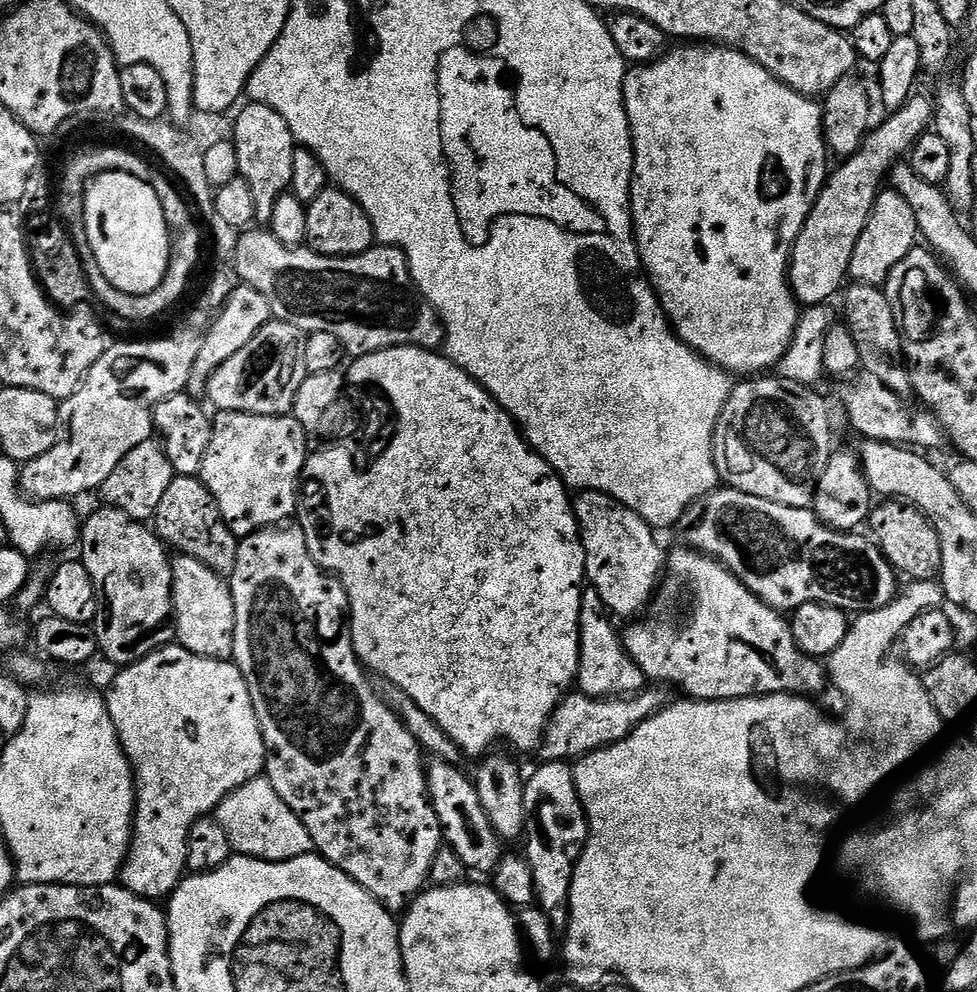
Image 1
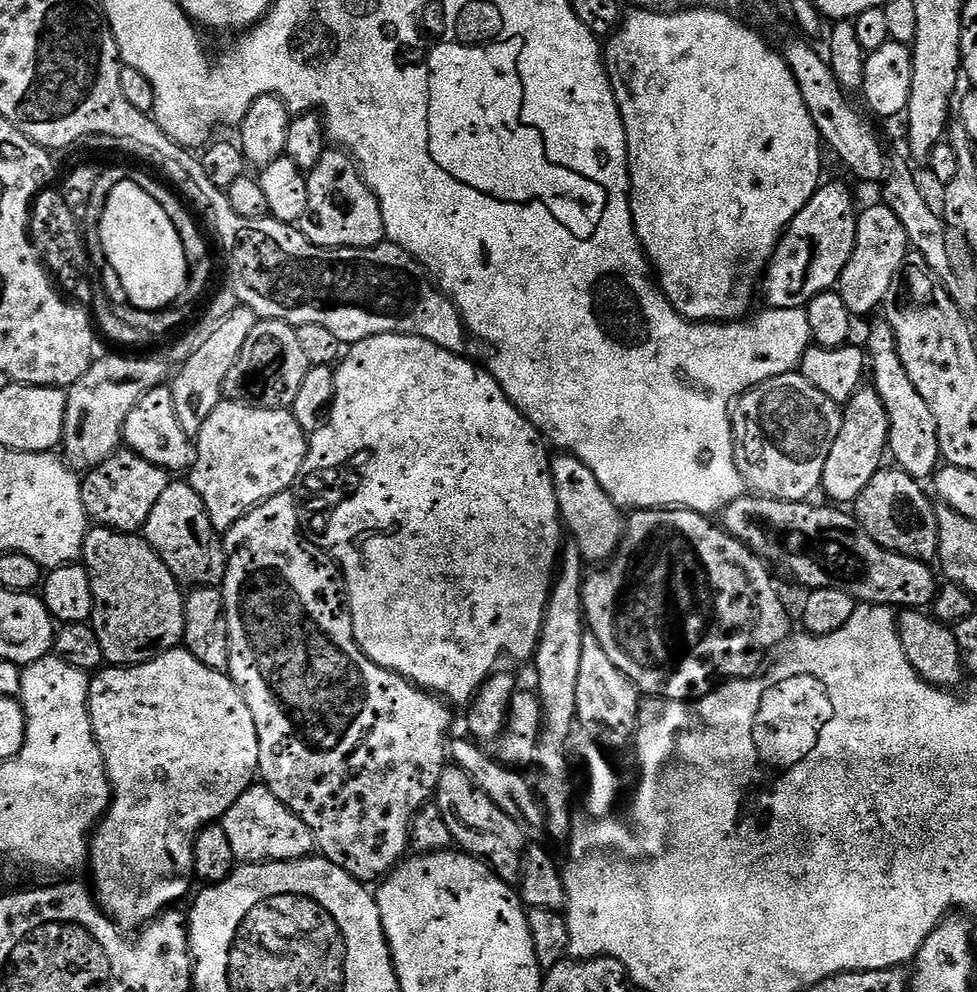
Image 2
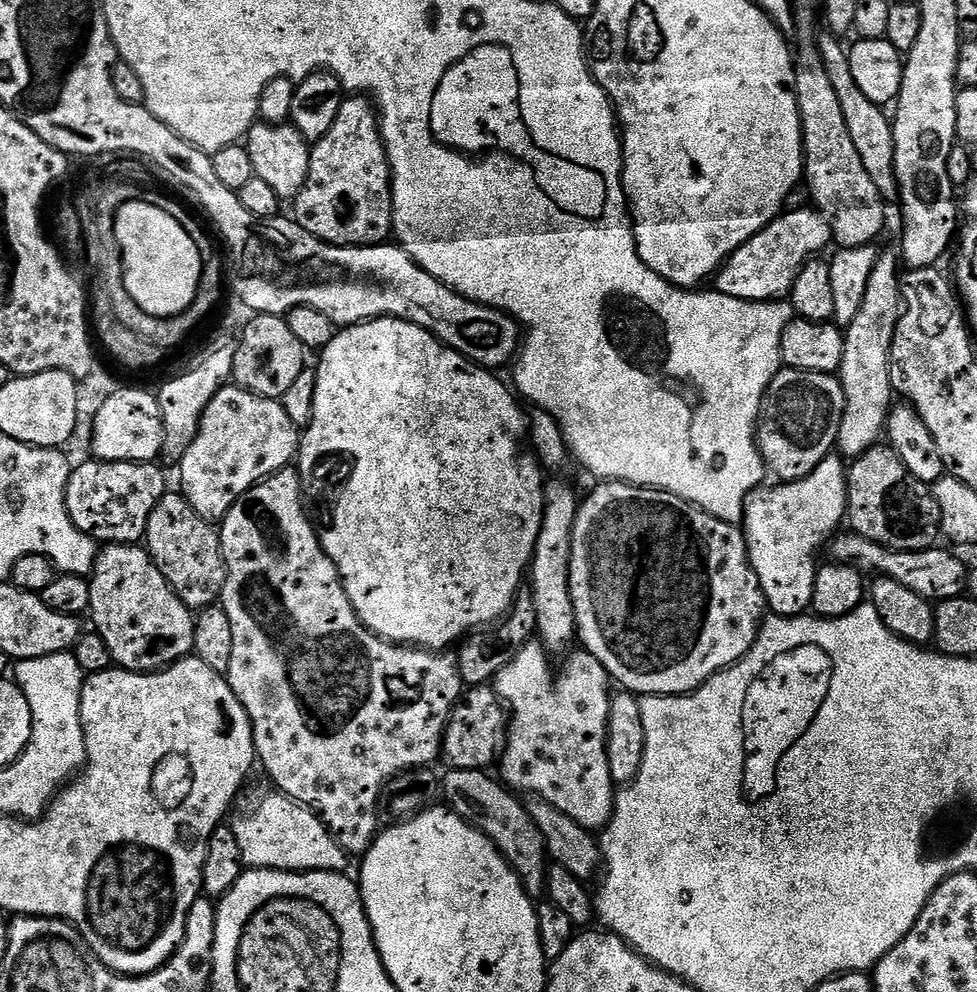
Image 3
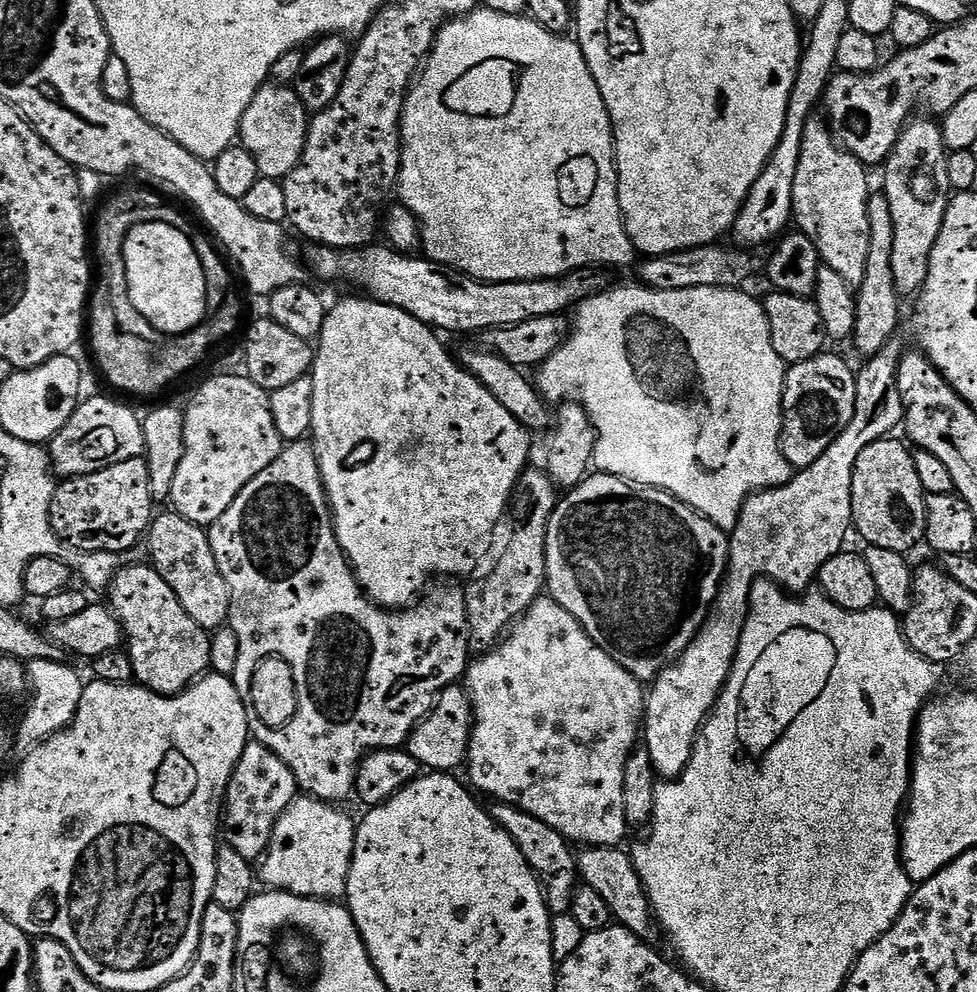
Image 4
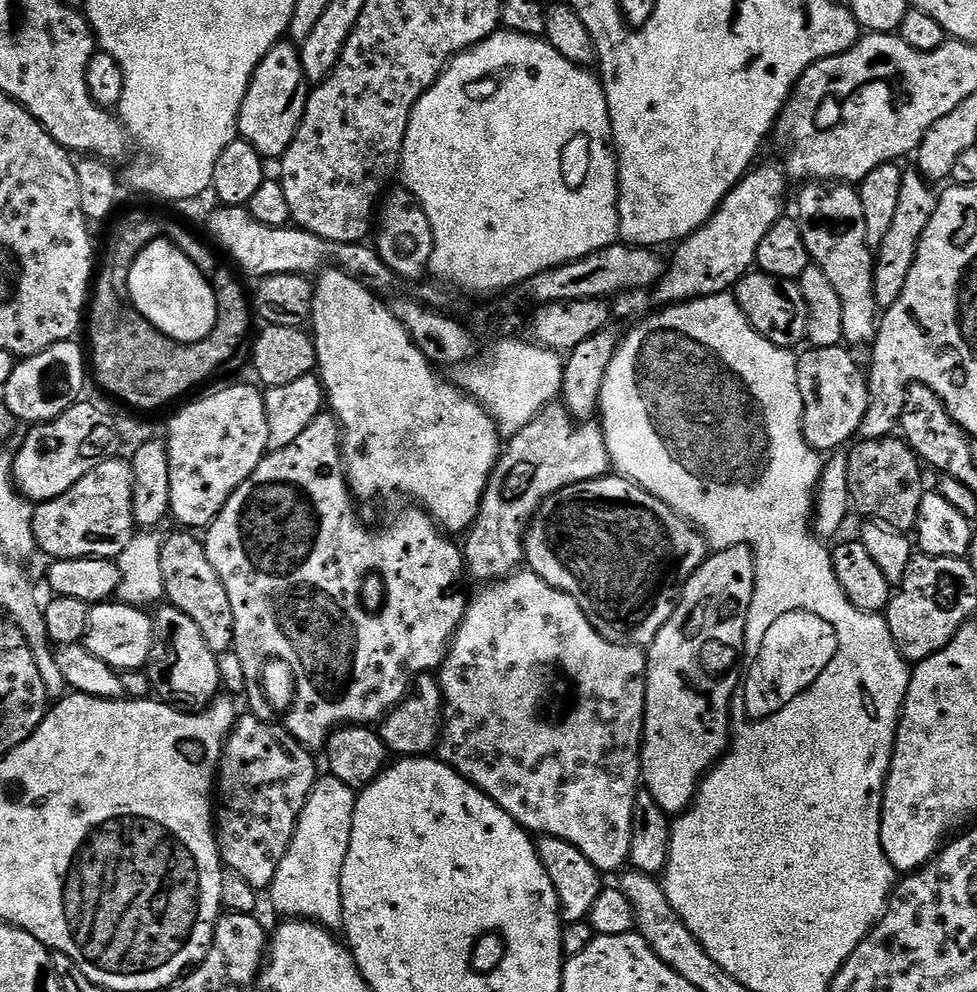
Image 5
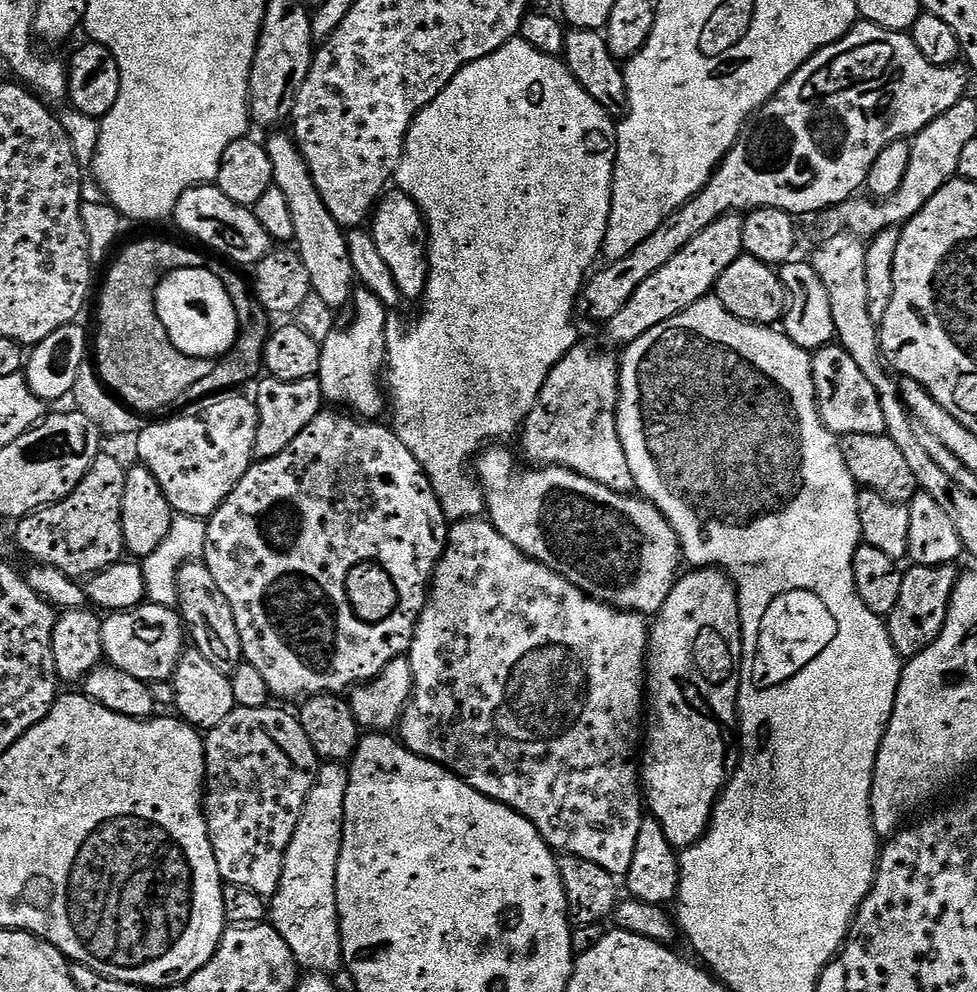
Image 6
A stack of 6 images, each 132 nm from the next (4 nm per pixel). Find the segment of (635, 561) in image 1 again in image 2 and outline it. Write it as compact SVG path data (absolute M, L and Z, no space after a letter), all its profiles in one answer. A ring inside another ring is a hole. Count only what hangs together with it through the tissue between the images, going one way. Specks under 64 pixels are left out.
M571 454L552 456L552 477L554 494L558 498L560 519L563 527L572 534L571 541L584 555L585 561L592 566L600 566L612 559L620 549L626 527L625 513L612 501L610 494L602 490L602 482L594 478L594 470Z

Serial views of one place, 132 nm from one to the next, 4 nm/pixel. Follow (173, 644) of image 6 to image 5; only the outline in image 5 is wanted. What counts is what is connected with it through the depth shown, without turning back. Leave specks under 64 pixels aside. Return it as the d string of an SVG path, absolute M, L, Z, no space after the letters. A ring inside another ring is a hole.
M105 602L89 607L88 625L82 643L84 649L94 654L94 658L102 658L102 662L106 662L112 668L143 669L154 655L158 633L153 617L145 609L119 602Z

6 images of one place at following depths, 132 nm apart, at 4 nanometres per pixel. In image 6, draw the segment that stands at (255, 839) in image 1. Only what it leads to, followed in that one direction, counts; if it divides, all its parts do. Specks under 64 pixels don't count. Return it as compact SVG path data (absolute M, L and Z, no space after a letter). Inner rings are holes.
M321 763L314 786L306 798L306 806L302 810L298 830L294 830L294 838L290 838L290 846L286 850L286 858L282 866L282 882L270 898L272 927L278 930L278 934L282 934L282 938L286 938L286 946L290 946L297 965L301 969L308 968L304 970L312 974L333 974L332 972L341 971L344 962L340 941L340 915L336 905L336 875L338 858L342 850L347 785L348 770L344 764Z

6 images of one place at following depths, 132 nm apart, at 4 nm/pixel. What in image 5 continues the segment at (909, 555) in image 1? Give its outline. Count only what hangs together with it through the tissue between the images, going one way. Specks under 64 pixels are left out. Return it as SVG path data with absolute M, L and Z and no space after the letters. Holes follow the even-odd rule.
M895 435L884 436L880 440L861 439L859 443L853 443L846 452L848 498L851 507L868 516L864 518L882 524L885 528L893 528L895 532L905 534L911 533L918 522L918 506L922 506L926 491L925 469L920 457L908 445L907 440Z

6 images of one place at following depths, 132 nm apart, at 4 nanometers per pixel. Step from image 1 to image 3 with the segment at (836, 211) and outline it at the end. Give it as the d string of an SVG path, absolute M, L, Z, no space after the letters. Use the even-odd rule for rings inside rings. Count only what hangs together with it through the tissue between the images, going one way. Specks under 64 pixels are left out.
M815 207L785 210L771 220L750 242L746 242L734 255L725 260L714 277L715 291L739 300L776 302L791 293L794 282L808 261L819 257L827 244L833 243L829 217L821 215Z

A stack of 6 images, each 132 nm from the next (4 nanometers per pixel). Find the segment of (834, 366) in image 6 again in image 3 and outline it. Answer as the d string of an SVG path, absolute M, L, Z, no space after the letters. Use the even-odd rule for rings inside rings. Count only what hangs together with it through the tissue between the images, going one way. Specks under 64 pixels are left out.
M789 367L777 372L764 395L760 419L756 425L756 446L760 450L760 457L764 459L765 469L771 475L773 472L777 476L775 479L780 482L801 480L809 476L818 462L833 455L843 413L844 391L835 375L827 372L802 372L798 368Z

